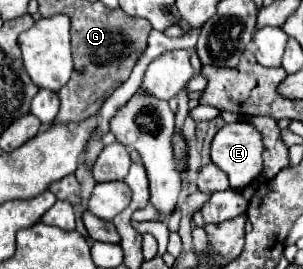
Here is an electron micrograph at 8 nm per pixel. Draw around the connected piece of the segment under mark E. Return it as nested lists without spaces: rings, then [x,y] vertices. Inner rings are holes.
[[[249,122],[225,124],[211,144],[211,160],[229,176],[233,190],[249,186],[261,174],[261,152],[261,134]]]

